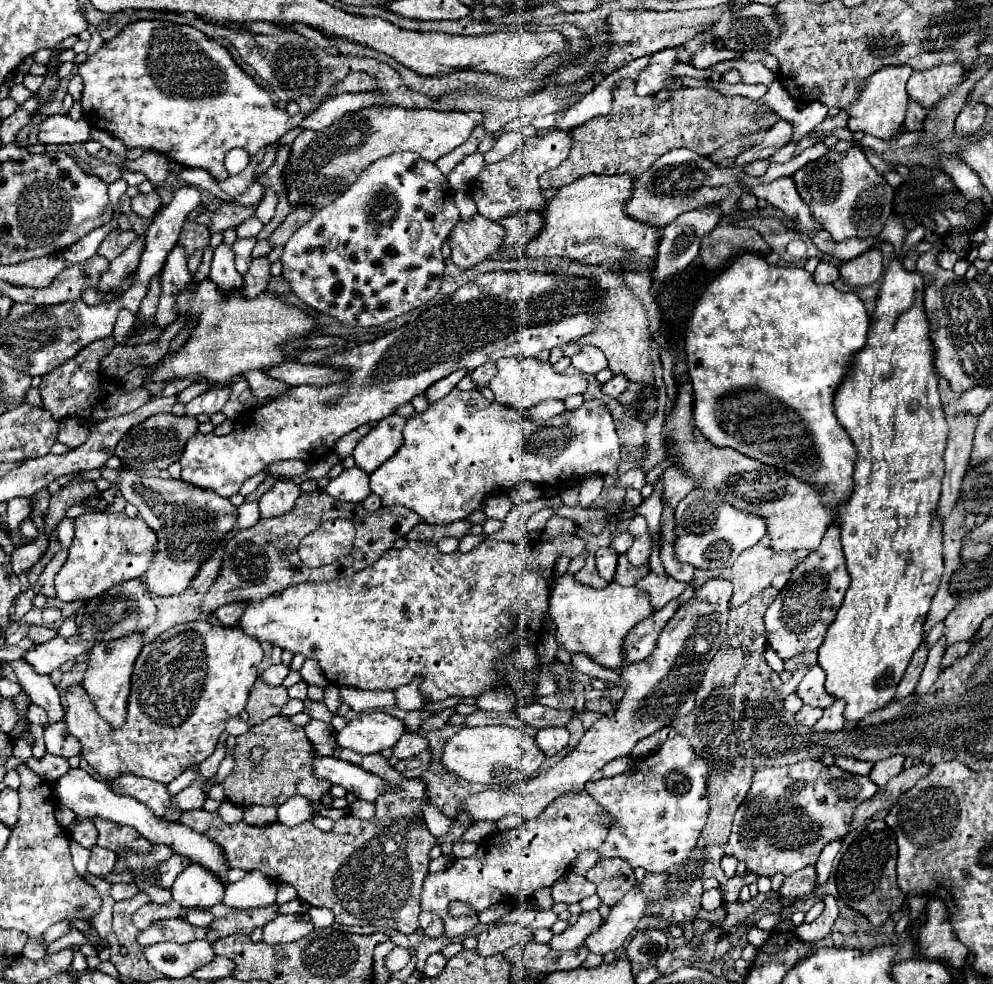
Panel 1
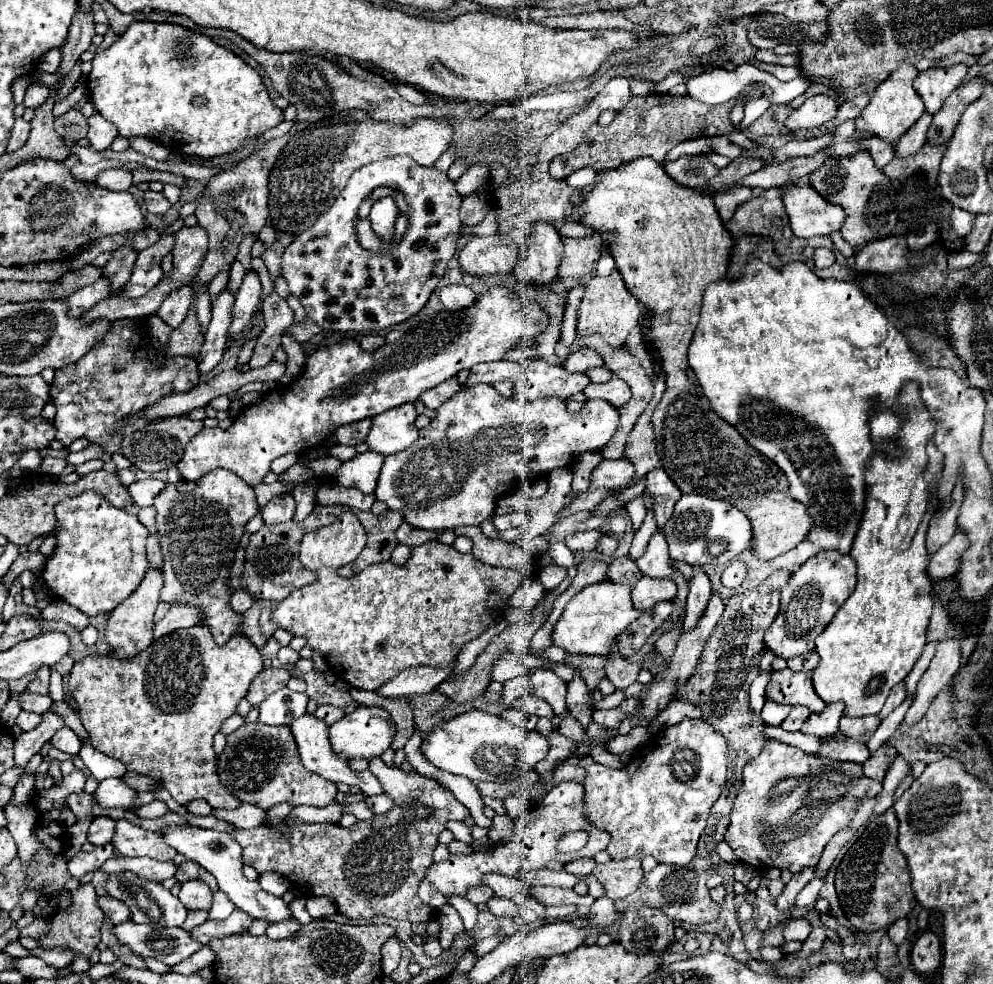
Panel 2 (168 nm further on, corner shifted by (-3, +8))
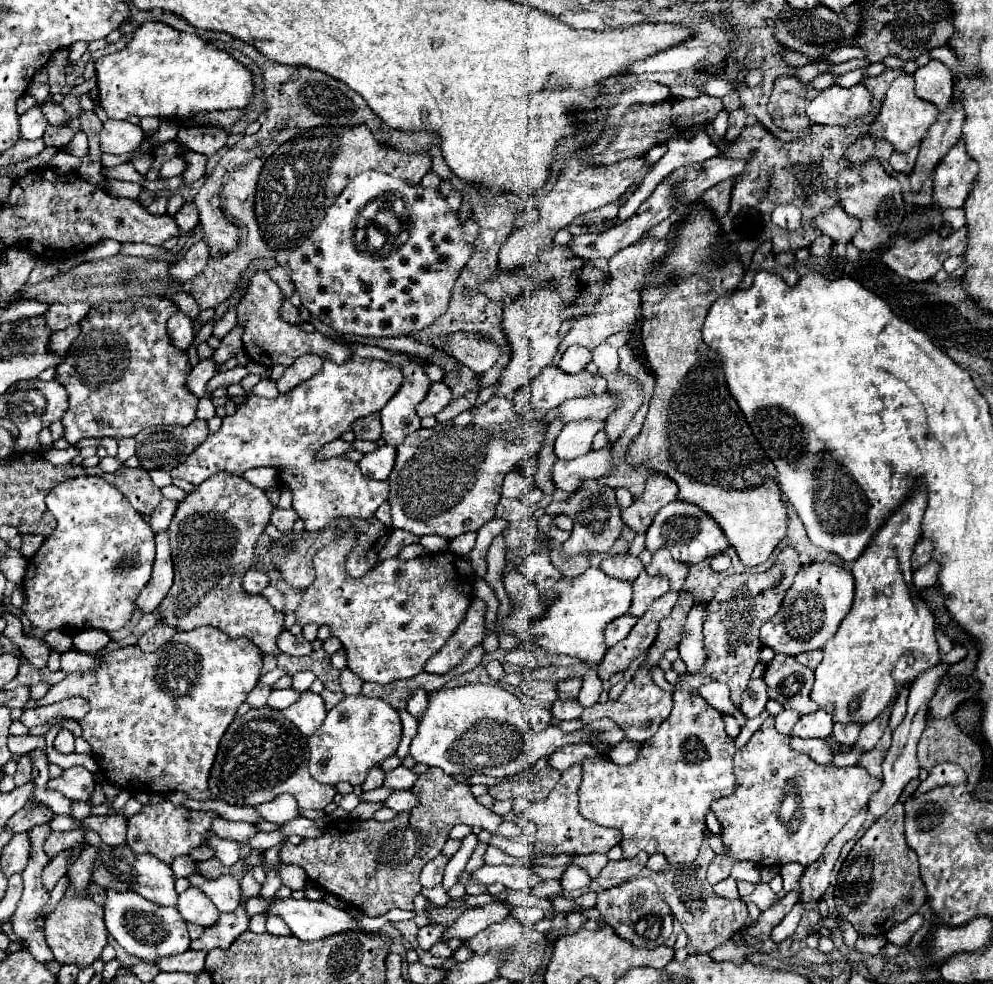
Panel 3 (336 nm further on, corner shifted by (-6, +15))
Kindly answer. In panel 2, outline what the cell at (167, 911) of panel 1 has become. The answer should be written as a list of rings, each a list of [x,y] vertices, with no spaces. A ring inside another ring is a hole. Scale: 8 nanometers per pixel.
[[[107,894],[105,896],[97,896],[97,904],[113,924],[121,924],[121,922],[131,918],[129,916],[129,908],[123,902],[119,902],[117,898],[113,898],[113,896],[107,896]]]

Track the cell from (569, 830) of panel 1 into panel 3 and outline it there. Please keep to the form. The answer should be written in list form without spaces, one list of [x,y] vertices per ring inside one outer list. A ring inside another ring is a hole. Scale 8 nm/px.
[[[572,765],[562,773],[562,779],[558,785],[550,791],[550,795],[534,803],[524,817],[536,823],[536,843],[534,843],[534,855],[558,855],[558,853],[606,853],[610,847],[620,843],[620,833],[618,829],[602,827],[592,821],[586,821],[578,813],[578,787],[582,781],[582,765]]]

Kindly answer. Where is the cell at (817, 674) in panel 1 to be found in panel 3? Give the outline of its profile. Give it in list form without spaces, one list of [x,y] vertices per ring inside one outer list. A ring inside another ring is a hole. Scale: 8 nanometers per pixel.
[[[776,655],[766,665],[764,681],[768,685],[770,699],[782,703],[786,709],[792,707],[800,715],[808,715],[818,709],[810,699],[814,671],[800,665],[792,655]]]

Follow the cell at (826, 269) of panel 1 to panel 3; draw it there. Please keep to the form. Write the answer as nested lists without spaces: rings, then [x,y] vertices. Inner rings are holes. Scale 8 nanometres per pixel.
[[[820,235],[812,245],[810,245],[810,255],[814,257],[826,257],[832,251],[832,241],[826,235]]]

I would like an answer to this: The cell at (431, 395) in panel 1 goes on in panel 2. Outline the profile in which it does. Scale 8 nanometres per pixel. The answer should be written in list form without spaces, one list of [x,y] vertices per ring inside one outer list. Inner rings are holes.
[[[451,378],[451,380],[445,380],[443,384],[439,384],[439,386],[431,388],[431,390],[427,390],[427,392],[423,392],[423,396],[419,396],[419,400],[427,408],[435,408],[437,410],[439,404],[447,402],[453,396],[453,392],[457,392],[457,390],[459,390],[459,382],[457,382],[457,378]]]

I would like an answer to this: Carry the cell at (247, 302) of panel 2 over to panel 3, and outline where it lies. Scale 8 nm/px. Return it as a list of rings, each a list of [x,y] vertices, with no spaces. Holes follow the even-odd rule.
[[[234,325],[230,329],[230,333],[222,339],[220,347],[214,351],[214,361],[220,365],[224,363],[226,359],[230,359],[232,355],[236,355],[240,349],[242,349],[242,325]]]

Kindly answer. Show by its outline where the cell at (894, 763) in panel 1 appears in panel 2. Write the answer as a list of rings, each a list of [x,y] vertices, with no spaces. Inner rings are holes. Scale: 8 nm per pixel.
[[[883,744],[875,754],[871,754],[871,758],[863,764],[863,774],[867,774],[869,778],[873,780],[883,780],[885,778],[885,772],[889,768],[889,764],[895,760],[897,756],[897,750],[889,744]]]

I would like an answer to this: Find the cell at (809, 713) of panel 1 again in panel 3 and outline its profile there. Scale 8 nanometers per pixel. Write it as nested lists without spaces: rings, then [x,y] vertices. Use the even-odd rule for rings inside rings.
[[[784,709],[780,715],[776,715],[776,729],[784,735],[790,735],[792,733],[792,727],[794,723],[800,719],[800,713],[794,711],[794,709]]]

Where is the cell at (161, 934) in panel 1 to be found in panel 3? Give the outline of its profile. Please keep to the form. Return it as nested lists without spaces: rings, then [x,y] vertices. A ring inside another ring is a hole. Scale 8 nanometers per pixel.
[[[128,845],[124,847],[102,847],[92,871],[94,883],[98,883],[104,889],[114,889],[114,891],[134,891],[142,895],[144,899],[162,905],[162,907],[176,907],[178,905],[178,893],[174,889],[174,875],[170,865],[158,861],[156,857],[150,857],[148,853],[136,855]]]

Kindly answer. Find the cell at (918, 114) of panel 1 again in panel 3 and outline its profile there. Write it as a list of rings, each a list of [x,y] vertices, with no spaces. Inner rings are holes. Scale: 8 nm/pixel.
[[[914,145],[910,151],[906,153],[892,153],[890,157],[890,165],[894,171],[902,171],[902,173],[910,173],[914,169],[914,163],[916,163],[916,155],[918,155],[918,149],[920,145]]]

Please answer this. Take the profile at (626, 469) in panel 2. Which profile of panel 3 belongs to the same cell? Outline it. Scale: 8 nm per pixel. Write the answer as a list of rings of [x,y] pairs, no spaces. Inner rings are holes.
[[[608,447],[590,451],[572,461],[556,461],[552,469],[552,481],[558,489],[566,493],[574,493],[584,487],[590,479],[600,479],[610,475],[612,471],[612,453]]]

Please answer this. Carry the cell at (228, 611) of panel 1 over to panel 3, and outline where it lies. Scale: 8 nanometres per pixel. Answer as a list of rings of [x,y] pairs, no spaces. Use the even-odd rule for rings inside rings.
[[[250,569],[244,579],[242,579],[242,587],[246,589],[246,593],[262,593],[262,589],[268,585],[268,577],[262,571]]]

